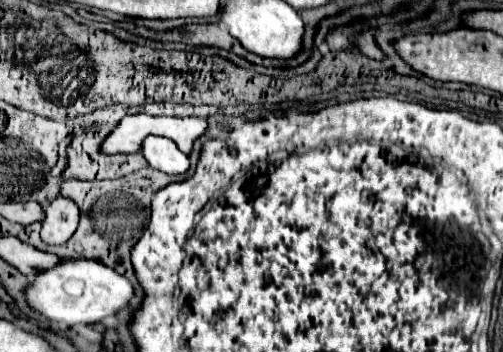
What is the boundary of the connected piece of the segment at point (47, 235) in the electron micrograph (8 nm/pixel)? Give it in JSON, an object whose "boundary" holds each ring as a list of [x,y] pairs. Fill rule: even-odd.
{"boundary":[[[58,197],[46,207],[46,219],[42,223],[42,241],[48,245],[66,243],[78,227],[78,205],[68,197]]]}

